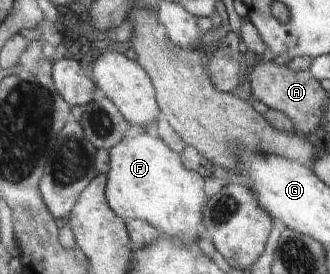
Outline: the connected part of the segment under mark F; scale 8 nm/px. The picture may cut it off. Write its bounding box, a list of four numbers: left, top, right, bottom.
[108,132,206,246]

